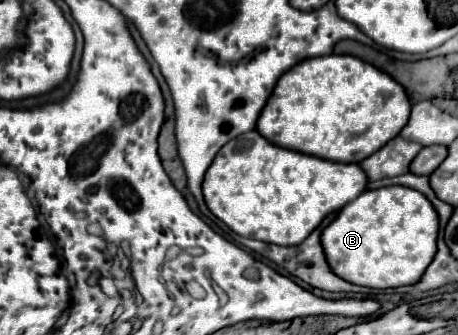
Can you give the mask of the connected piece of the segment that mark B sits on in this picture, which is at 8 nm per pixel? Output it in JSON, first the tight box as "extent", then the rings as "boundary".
{"extent":[321,185,439,289],"boundary":[[[391,185],[369,189],[347,203],[335,221],[325,227],[321,243],[333,273],[341,279],[363,287],[389,289],[413,285],[421,279],[435,257],[437,237],[439,215],[433,211],[431,201],[419,191]]]}

